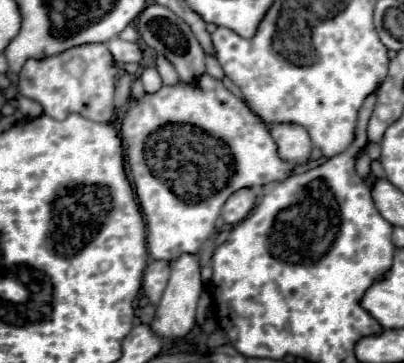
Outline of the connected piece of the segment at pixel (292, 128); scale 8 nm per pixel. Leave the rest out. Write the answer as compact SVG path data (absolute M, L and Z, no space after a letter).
M293 123L283 125L271 125L269 127L271 137L277 143L277 155L279 159L295 165L307 165L309 155L313 149L313 143L309 139L309 133Z

